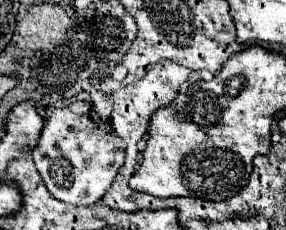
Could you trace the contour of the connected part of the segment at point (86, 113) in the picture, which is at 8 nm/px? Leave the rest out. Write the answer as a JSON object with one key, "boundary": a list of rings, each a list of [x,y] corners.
{"boundary":[[[73,101],[63,109],[53,109],[47,117],[33,159],[49,193],[71,205],[97,203],[125,161],[127,143],[111,125],[101,125],[101,117],[89,101]]]}

